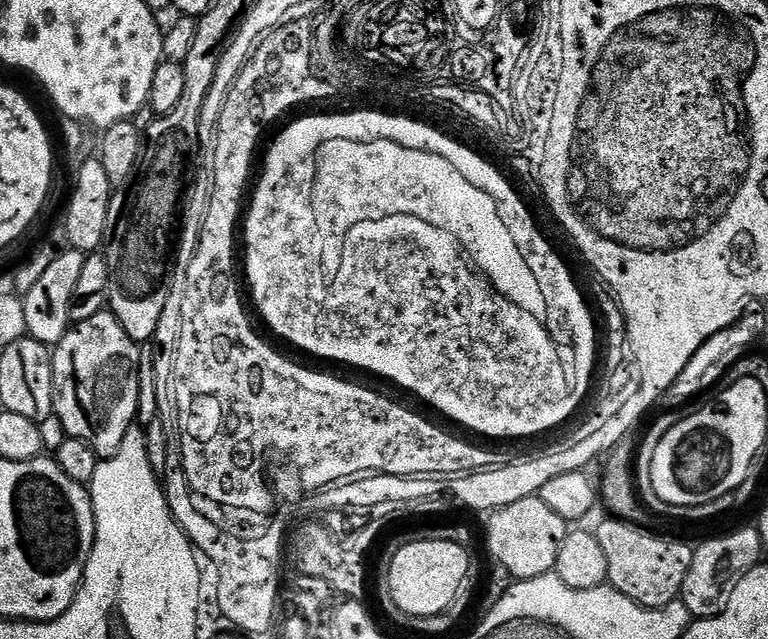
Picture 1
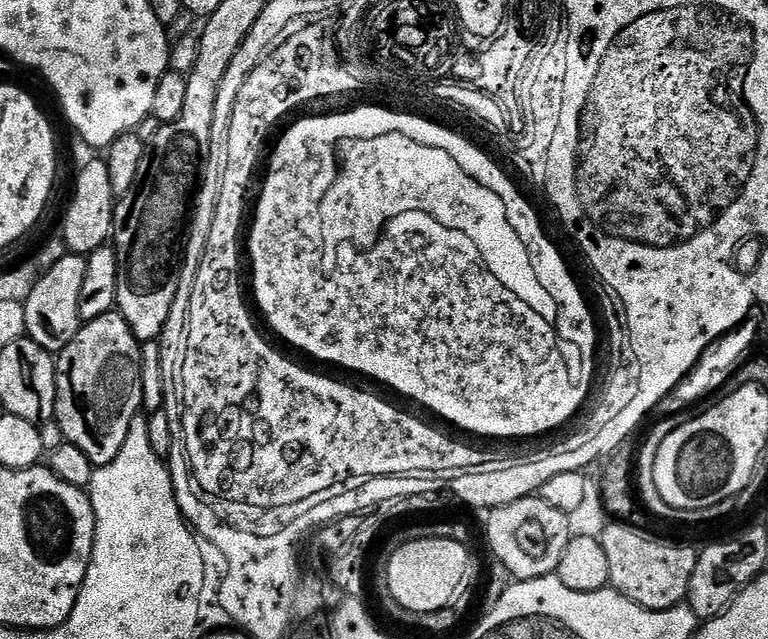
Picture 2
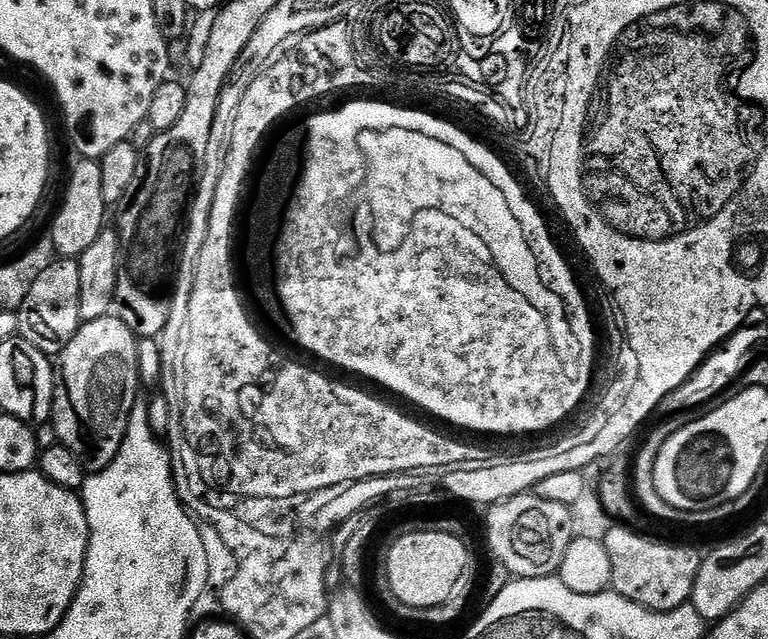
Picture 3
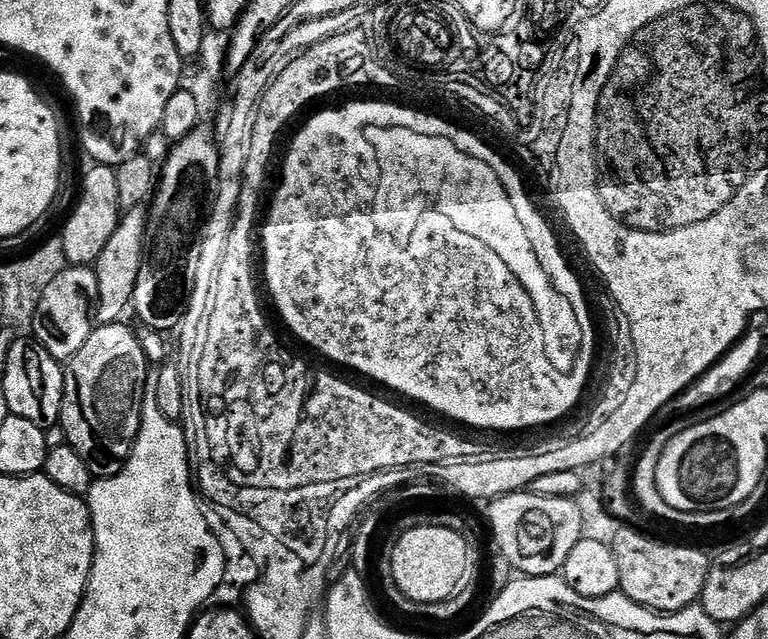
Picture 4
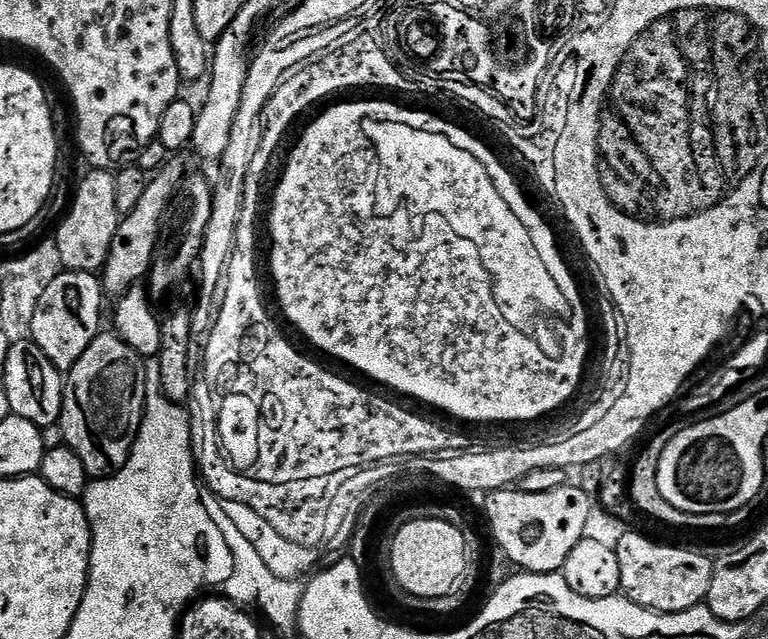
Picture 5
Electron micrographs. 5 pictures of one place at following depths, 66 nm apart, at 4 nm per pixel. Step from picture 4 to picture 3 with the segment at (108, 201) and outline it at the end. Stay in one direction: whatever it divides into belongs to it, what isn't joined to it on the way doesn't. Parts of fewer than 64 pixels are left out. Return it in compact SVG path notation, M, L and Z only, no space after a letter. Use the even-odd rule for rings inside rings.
M77 159L72 168L72 177L68 180L68 189L64 192L64 205L56 212L52 220L50 239L52 247L64 258L79 258L90 246L100 244L100 235L104 232L104 219L108 216L109 201L104 190L104 170L95 160Z

